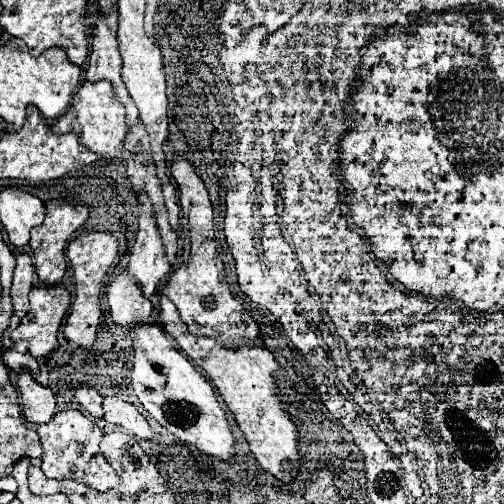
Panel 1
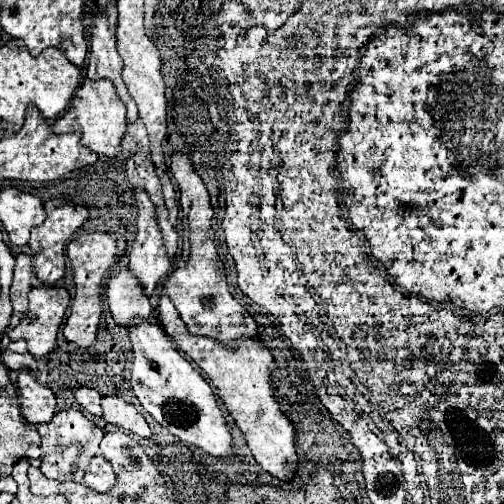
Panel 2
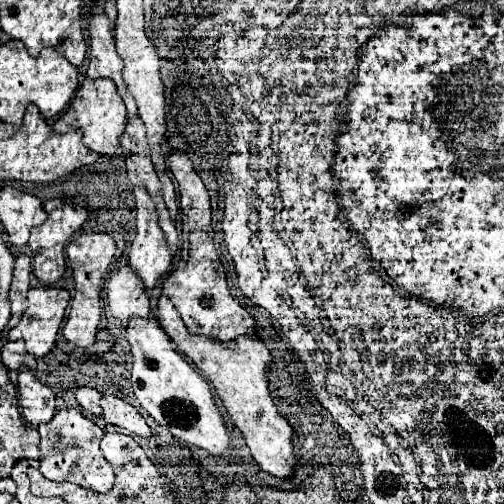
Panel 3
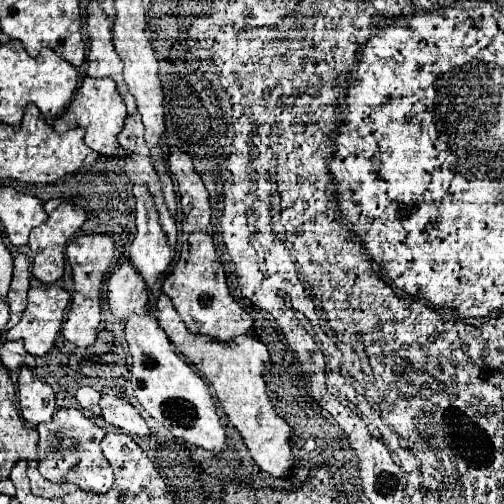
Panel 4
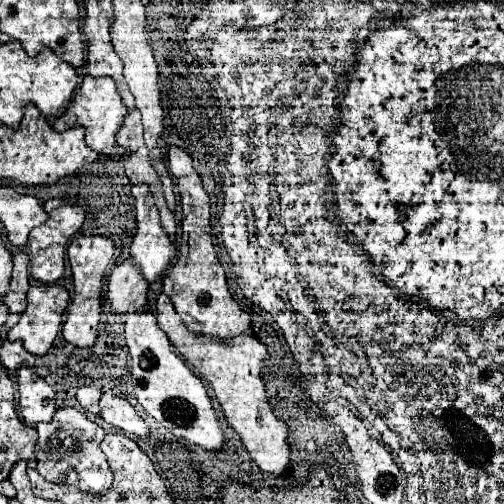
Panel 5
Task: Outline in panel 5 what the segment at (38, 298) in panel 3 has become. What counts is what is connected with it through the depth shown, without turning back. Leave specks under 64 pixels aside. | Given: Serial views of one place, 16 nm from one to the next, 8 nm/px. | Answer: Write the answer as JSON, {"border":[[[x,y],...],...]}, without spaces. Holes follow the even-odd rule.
{"border":[[[34,286],[28,290],[28,308],[20,316],[20,322],[8,330],[8,340],[22,340],[24,348],[34,356],[44,356],[60,330],[64,310],[70,302],[70,294],[62,286]]]}

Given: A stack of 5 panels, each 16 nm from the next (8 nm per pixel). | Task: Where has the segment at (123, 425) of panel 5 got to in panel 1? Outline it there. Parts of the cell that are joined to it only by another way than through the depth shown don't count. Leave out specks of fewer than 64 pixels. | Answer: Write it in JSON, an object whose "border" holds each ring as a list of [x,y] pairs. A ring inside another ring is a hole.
{"border":[[[104,398],[104,420],[110,424],[120,426],[124,432],[134,434],[144,440],[152,440],[152,428],[146,422],[146,418],[128,402],[122,402],[118,398]]]}

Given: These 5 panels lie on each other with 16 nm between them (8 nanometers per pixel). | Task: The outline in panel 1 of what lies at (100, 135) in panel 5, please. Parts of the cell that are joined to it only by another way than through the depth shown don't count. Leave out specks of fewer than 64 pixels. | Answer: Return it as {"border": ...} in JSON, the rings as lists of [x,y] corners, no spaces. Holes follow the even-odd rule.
{"border":[[[106,80],[100,82],[84,82],[80,90],[72,96],[70,106],[66,114],[52,126],[52,132],[56,134],[68,134],[74,132],[80,136],[80,142],[84,142],[92,152],[96,152],[102,158],[122,158],[130,160],[132,154],[124,148],[124,138],[126,138],[126,124],[124,124],[124,108],[120,108],[120,102],[116,96],[112,96],[110,84]]]}

